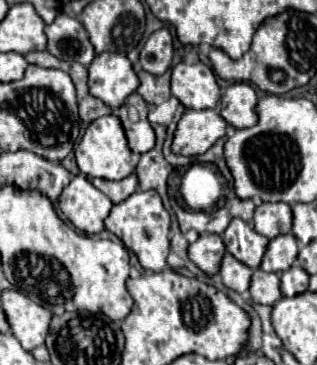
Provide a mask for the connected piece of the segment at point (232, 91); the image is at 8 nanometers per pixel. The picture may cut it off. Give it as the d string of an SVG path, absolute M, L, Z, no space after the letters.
M234 83L222 95L218 113L236 129L254 127L258 123L256 103L258 95L250 83Z

